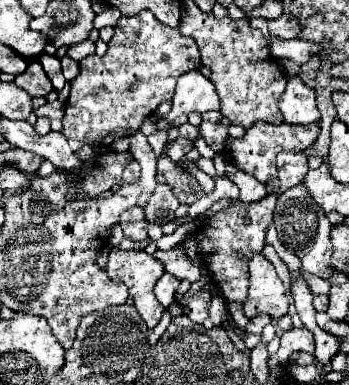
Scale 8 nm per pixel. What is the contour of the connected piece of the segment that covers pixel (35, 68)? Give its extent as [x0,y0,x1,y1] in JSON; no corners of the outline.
[15,62,53,98]

